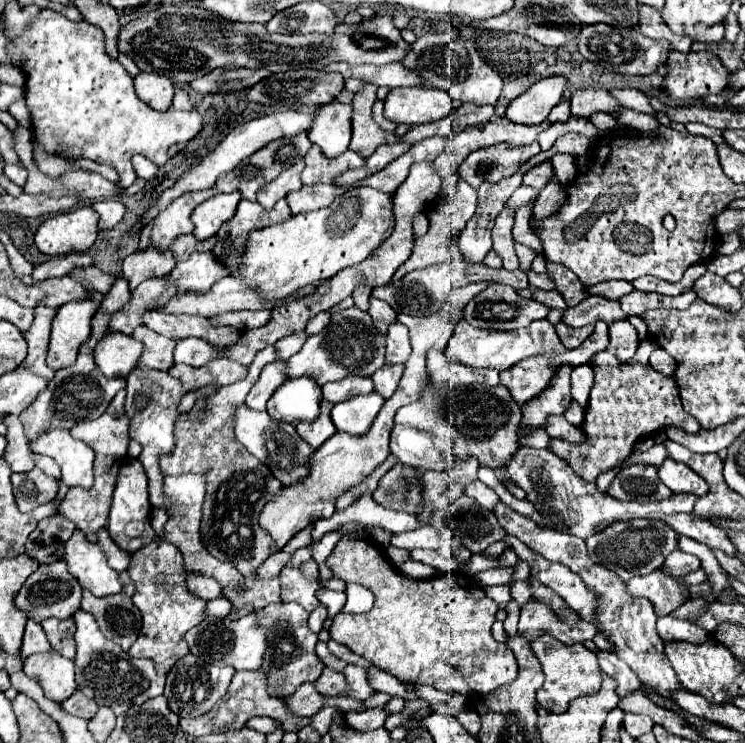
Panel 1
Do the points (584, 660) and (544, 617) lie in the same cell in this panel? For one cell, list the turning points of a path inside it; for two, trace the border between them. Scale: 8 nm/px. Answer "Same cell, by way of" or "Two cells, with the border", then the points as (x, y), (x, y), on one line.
Two cells, with the border (531, 642), (535, 642), (535, 639), (538, 639), (541, 635), (549, 634), (561, 643), (565, 643), (565, 645), (582, 644)

